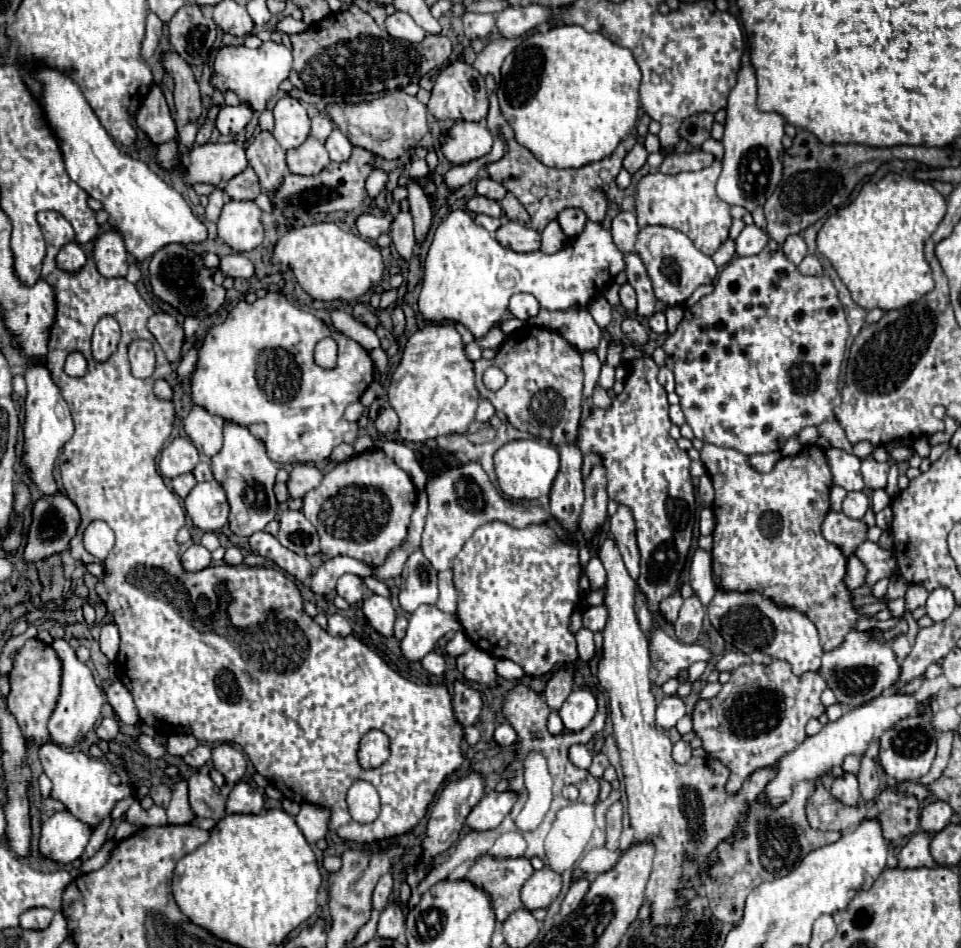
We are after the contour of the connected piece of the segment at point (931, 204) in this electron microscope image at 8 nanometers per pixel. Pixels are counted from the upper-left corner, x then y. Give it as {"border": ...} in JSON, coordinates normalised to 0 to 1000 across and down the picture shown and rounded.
{"border":[[[923,182],[913,193],[902,191],[894,206],[881,218],[875,218],[869,227],[863,227],[863,231],[850,246],[850,263],[856,271],[863,273],[873,294],[886,307],[886,313],[892,322],[896,322],[898,326],[938,326],[965,311],[973,301],[969,292],[969,282],[960,271],[960,258],[981,229],[983,210],[975,199],[960,191],[940,189],[931,182]]]}

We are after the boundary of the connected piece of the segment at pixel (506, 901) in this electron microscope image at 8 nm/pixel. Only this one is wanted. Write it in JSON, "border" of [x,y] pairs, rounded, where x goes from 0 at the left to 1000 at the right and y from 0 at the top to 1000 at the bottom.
{"border":[[[503,902],[496,912],[484,923],[496,936],[505,936],[513,948],[513,959],[517,972],[525,972],[534,961],[542,959],[540,938],[555,923],[555,915],[546,904],[530,904],[530,906],[515,906],[511,902]]]}

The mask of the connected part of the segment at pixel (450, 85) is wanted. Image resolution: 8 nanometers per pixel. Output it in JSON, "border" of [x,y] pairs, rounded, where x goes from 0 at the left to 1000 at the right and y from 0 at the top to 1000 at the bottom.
{"border":[[[482,64],[467,66],[451,88],[444,115],[453,126],[459,126],[459,128],[463,128],[463,126],[469,126],[469,128],[476,128],[476,126],[501,128],[501,126],[505,126],[507,117],[509,117],[509,102],[507,102],[507,94],[505,94],[505,83],[488,66],[482,66]]]}

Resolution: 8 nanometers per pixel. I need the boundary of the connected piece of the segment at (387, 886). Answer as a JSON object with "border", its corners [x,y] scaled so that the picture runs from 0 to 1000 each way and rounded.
{"border":[[[401,921],[392,929],[392,934],[390,934],[390,940],[388,940],[388,959],[396,961],[403,955],[407,938],[409,938],[409,925],[407,925],[407,921]]]}

